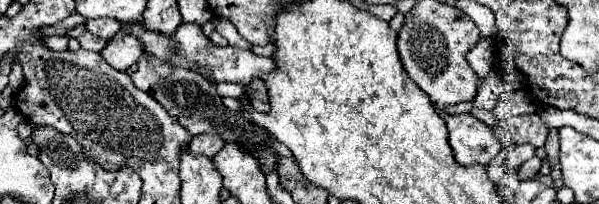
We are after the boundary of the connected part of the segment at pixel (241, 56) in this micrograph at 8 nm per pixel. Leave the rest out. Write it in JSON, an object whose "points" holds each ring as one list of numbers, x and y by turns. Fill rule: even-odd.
{"points":[[131,23,131,25,123,25,123,31,127,31,129,35,137,37,143,43,143,51,149,53,151,57,157,57,161,61,171,63,173,67,183,67,189,71,195,71,203,77,207,77,211,83,221,83,221,81,229,81,229,83,239,83,243,87,247,87,253,79,259,79,265,73,271,73,273,69,277,69,277,63,269,57,259,57,251,51,241,51,237,47,219,47,213,45,213,41,203,33,201,25,197,23,181,23,177,27,177,31,173,35,163,35,157,31,147,29,143,23]]}

